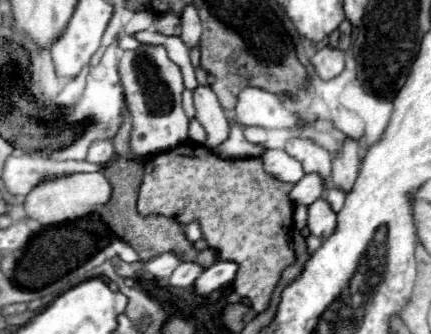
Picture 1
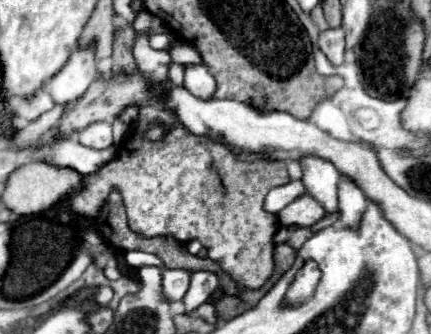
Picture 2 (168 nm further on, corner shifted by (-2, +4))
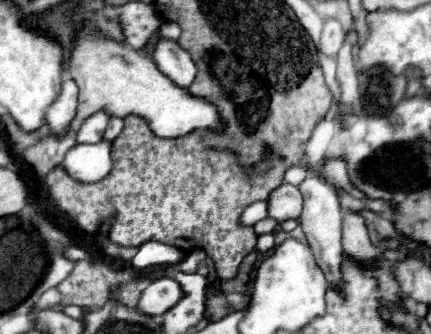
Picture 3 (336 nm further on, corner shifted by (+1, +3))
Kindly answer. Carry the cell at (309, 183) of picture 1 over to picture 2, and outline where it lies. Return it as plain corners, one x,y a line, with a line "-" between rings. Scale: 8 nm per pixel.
289,182
285,186
277,186
273,188
263,202
263,208
271,214
277,214
279,210
283,210
291,200
299,198
301,194
305,194
305,186
301,182

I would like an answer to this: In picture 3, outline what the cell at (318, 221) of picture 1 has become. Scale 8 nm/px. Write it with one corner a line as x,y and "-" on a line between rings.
284,183
280,189
274,189
268,197
268,215
276,221
288,221
298,219
302,213
302,193
298,187

